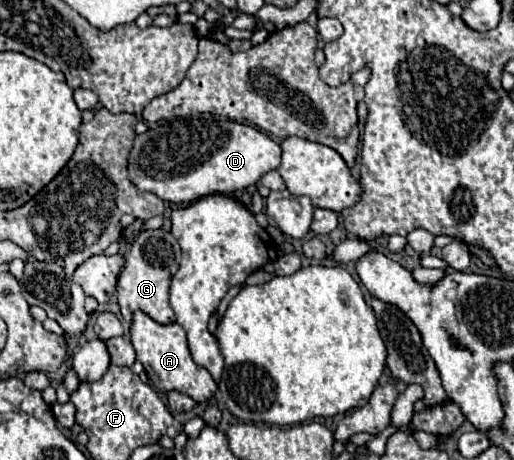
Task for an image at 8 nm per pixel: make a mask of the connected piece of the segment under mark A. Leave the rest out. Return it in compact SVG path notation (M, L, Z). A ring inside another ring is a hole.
M134 312L134 320L130 326L130 340L132 346L136 350L136 360L140 360L146 368L146 372L150 374L150 378L156 382L160 392L182 392L188 394L190 398L194 398L196 402L210 402L210 398L216 394L216 382L210 376L210 372L202 366L198 366L188 350L188 342L186 342L186 332L180 324L172 322L172 324L158 324L154 322L150 316L146 316L144 312Z

